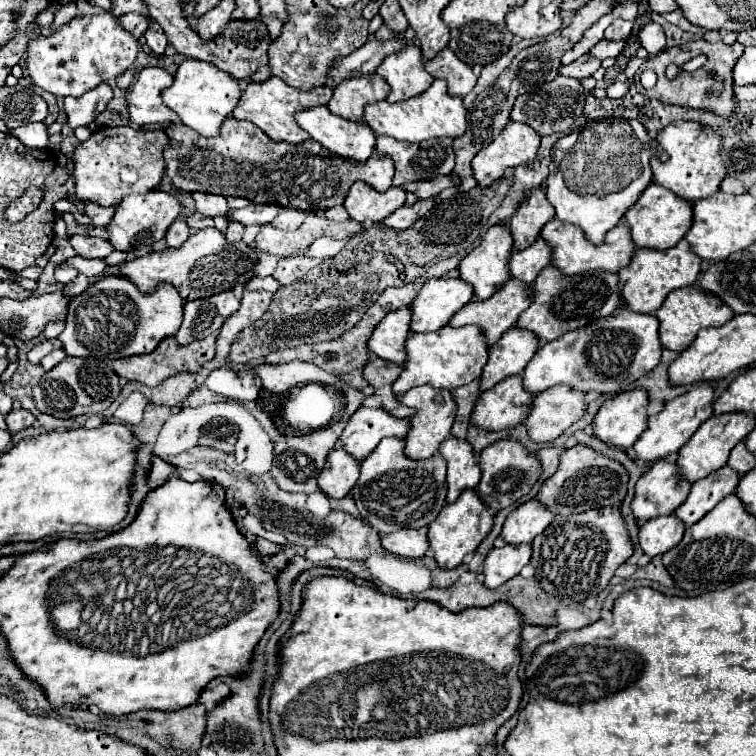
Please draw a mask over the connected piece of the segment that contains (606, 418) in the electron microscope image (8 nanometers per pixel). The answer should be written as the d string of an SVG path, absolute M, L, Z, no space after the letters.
M634 388L608 398L594 418L594 436L624 450L632 448L646 430L646 406L648 392L644 388Z

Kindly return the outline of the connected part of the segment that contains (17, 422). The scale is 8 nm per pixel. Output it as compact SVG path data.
M12 410L6 414L6 424L8 424L8 430L12 434L24 430L24 428L30 428L34 424L34 416L28 412L28 410Z

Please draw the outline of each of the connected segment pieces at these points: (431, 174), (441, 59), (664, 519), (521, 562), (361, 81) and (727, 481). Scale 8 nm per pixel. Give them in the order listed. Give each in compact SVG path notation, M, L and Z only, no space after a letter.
M376 136L376 152L378 156L390 156L396 166L396 174L392 180L392 186L402 186L406 182L418 182L418 180L432 180L436 176L446 176L454 168L454 152L452 152L452 140L450 138L436 138L426 140L422 144L410 144L410 142L398 142L390 136Z
M444 48L436 54L436 58L428 60L426 70L434 78L446 80L448 92L452 96L466 96L476 86L476 74L472 72L472 68L458 60L458 56L450 48Z
M658 516L640 526L640 548L650 558L672 550L684 536L686 526L674 516Z
M506 544L504 548L492 548L484 562L484 584L488 588L498 588L510 578L514 578L532 556L530 544Z
M378 74L348 78L334 88L334 96L328 104L328 110L346 120L364 120L366 104L384 100L388 92L390 86Z
M724 466L716 472L712 472L710 476L694 482L686 502L674 514L686 526L692 526L698 520L702 520L722 498L734 494L738 482L740 482L740 476L734 474L734 470L730 466Z

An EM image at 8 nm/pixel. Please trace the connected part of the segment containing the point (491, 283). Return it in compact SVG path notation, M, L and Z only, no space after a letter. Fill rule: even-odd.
M496 224L486 232L486 238L480 242L478 248L474 248L462 262L460 262L460 278L470 282L474 286L474 294L478 300L486 300L498 292L498 288L510 280L510 256L512 256L512 232L506 224Z

